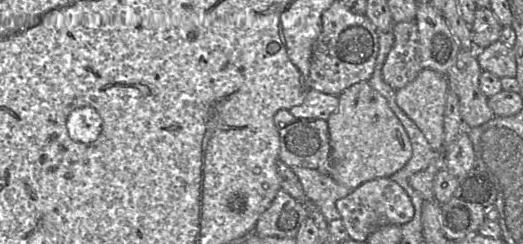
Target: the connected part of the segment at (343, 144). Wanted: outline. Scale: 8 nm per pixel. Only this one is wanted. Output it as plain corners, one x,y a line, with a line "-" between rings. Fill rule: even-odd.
368,81
348,87
338,98
338,107
327,120
330,135
327,173
338,184
354,190
366,181
389,178
403,168
412,156
412,146
386,99

